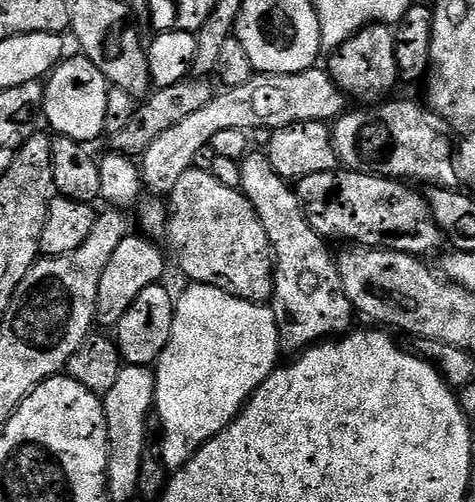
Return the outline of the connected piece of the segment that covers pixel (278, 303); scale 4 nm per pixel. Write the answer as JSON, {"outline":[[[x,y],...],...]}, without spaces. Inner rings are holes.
{"outline":[[[250,151],[240,162],[240,190],[263,223],[273,248],[275,264],[271,308],[282,350],[286,354],[297,355],[312,345],[350,332],[355,318],[353,304],[351,299],[347,299],[347,291],[343,291],[334,254],[329,254],[326,238],[319,236],[311,227],[305,208],[297,198],[296,188],[277,174],[264,152]]]}

